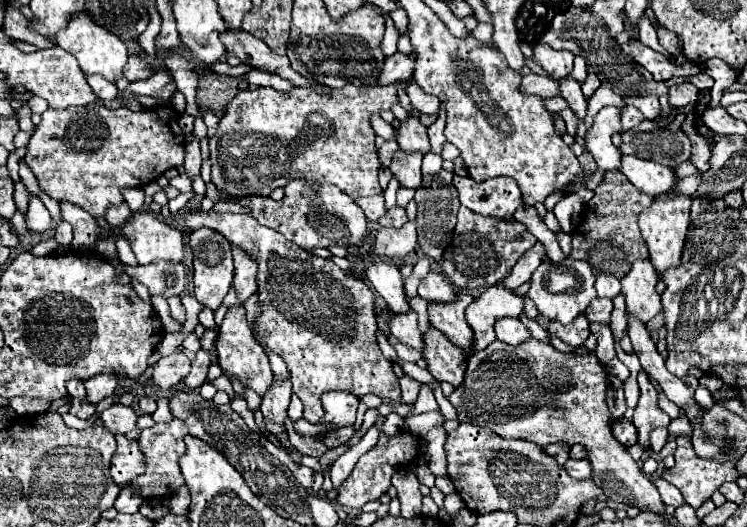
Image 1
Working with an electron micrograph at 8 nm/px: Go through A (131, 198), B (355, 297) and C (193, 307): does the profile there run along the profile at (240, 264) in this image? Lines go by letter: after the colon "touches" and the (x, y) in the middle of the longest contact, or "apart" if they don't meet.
A: apart
B: touches (253, 260)
C: apart

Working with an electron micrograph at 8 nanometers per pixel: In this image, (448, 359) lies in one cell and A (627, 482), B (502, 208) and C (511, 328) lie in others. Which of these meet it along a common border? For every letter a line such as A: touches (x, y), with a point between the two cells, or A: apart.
A: touches (465, 372)
B: apart
C: apart

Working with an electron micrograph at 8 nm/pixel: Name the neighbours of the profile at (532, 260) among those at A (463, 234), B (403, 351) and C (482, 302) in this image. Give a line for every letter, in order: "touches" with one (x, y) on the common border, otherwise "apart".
A: touches (517, 261)
B: apart
C: touches (507, 287)

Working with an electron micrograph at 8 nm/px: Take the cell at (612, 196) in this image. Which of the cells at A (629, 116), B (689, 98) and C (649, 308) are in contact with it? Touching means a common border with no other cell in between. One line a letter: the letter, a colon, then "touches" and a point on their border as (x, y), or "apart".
A: apart
B: apart
C: touches (632, 264)

